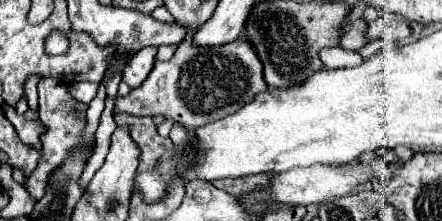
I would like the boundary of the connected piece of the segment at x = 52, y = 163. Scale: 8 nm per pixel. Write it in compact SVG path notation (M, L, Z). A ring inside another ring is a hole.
M46 77L46 79L40 79L38 83L38 95L40 95L40 111L38 115L42 117L42 125L46 125L46 133L42 133L42 159L34 171L32 177L28 177L26 181L26 191L34 197L34 199L42 199L44 193L46 193L46 187L54 175L56 169L62 167L62 163L66 163L66 157L70 157L76 149L84 151L86 159L94 153L96 149L96 141L86 147L84 145L84 139L82 139L82 133L86 129L86 111L88 111L88 105L74 99L68 89L60 83L60 81L54 81L52 77ZM66 105L82 105L82 113L78 113L78 117L70 117L70 113L66 113Z

